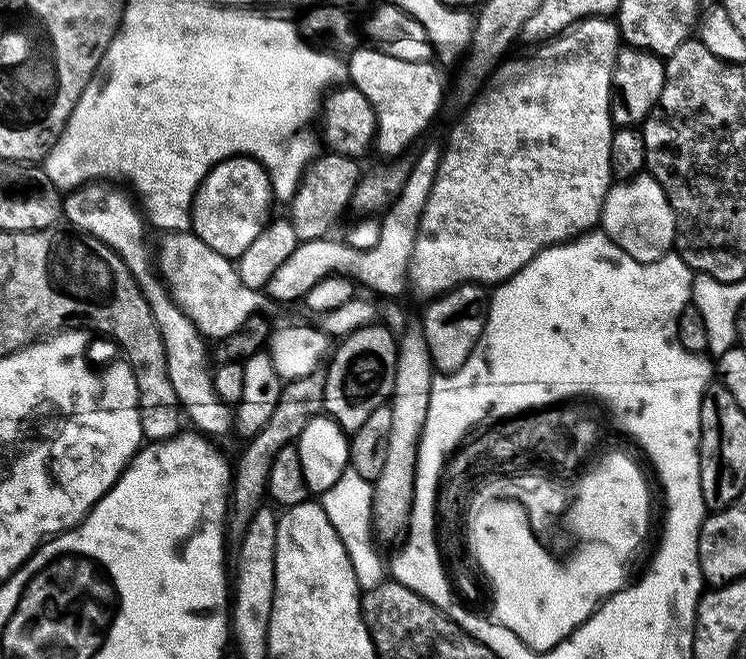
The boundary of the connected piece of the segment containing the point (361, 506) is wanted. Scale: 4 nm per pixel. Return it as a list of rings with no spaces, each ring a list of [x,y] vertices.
[[[351,466],[345,468],[342,478],[330,486],[319,497],[318,503],[326,510],[330,522],[338,530],[338,534],[344,539],[344,544],[348,548],[348,557],[354,566],[356,580],[361,589],[378,586],[380,581],[385,579],[386,564],[380,561],[379,552],[368,545],[368,539],[373,539],[372,530],[372,490],[373,481],[362,478]]]

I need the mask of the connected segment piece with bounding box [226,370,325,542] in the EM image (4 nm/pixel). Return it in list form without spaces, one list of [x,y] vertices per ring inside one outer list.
[[[317,370],[311,376],[303,376],[297,380],[287,381],[281,387],[280,397],[278,398],[278,406],[274,406],[274,414],[270,414],[270,418],[266,421],[266,426],[262,426],[262,430],[258,430],[247,441],[248,449],[240,456],[240,461],[235,461],[234,475],[232,477],[232,487],[230,489],[230,515],[226,525],[226,532],[229,537],[233,536],[233,541],[239,542],[244,536],[246,526],[250,522],[250,518],[254,518],[254,514],[260,511],[262,503],[268,495],[268,479],[270,478],[270,462],[274,462],[274,454],[278,454],[278,450],[282,450],[282,446],[287,444],[295,444],[299,440],[302,430],[306,430],[315,416],[324,412],[324,378],[325,373]]]

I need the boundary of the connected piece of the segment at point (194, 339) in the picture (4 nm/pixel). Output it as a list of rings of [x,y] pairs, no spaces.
[[[73,190],[63,197],[63,219],[68,219],[73,224],[73,229],[95,236],[105,246],[116,251],[126,262],[130,274],[140,283],[146,302],[154,314],[154,322],[160,327],[170,382],[174,382],[174,394],[183,415],[192,419],[191,427],[209,438],[224,436],[228,431],[231,433],[234,428],[234,412],[229,405],[220,401],[212,385],[210,348],[206,337],[198,331],[193,320],[176,305],[161,277],[154,271],[154,252],[153,249],[152,252],[148,249],[148,240],[144,237],[146,220],[141,209],[134,203],[131,195],[128,197],[120,192],[108,192],[105,196],[99,196],[96,192],[88,191],[92,190]]]

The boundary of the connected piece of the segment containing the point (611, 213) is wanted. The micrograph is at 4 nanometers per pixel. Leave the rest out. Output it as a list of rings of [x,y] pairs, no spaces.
[[[651,174],[621,179],[604,193],[599,227],[630,258],[643,264],[658,262],[673,251],[676,242],[676,211],[664,193],[664,187]]]

